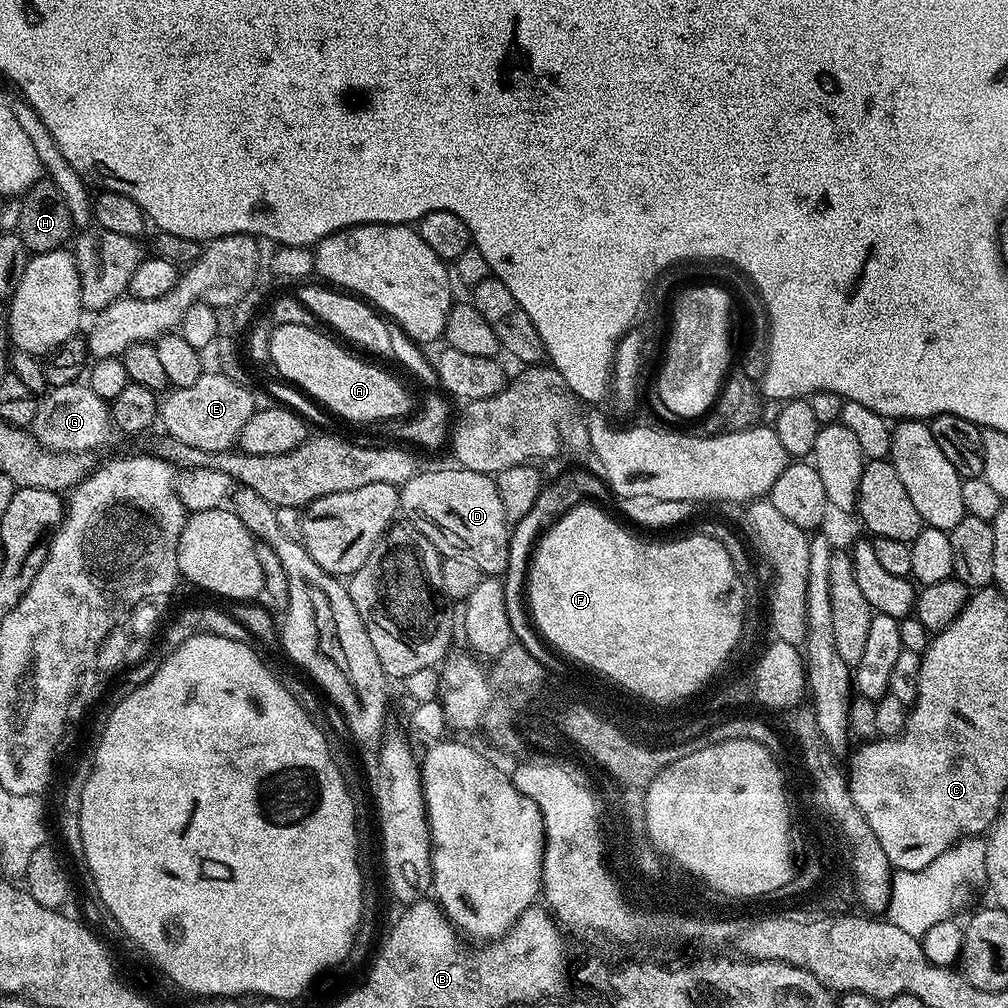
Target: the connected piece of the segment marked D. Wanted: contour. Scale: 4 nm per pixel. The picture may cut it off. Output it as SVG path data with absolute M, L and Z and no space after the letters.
M459 466L452 468L436 468L433 472L417 471L399 489L400 506L399 515L407 523L416 528L436 547L441 554L456 553L465 556L484 576L503 577L508 570L508 559L510 550L508 541L510 539L510 522L506 518L506 512L502 510L502 498L498 498L495 479L487 472L475 472L466 470Z

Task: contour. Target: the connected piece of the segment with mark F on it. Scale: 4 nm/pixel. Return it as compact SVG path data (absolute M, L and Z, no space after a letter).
M592 502L579 504L541 535L530 557L530 567L526 577L526 604L530 609L530 619L536 631L545 640L556 641L560 648L568 649L573 657L580 656L582 660L588 661L588 664L604 669L604 672L611 673L611 676L624 681L629 688L634 688L645 696L666 701L691 692L696 688L696 684L700 684L700 681L721 663L721 657L725 653L737 651L736 643L744 632L744 599L746 599L744 581L734 572L730 554L713 537L697 534L697 536L684 536L681 540L664 540L661 544L651 544L648 540L639 540L638 537L631 536L618 521L611 520L600 508L603 507Z

